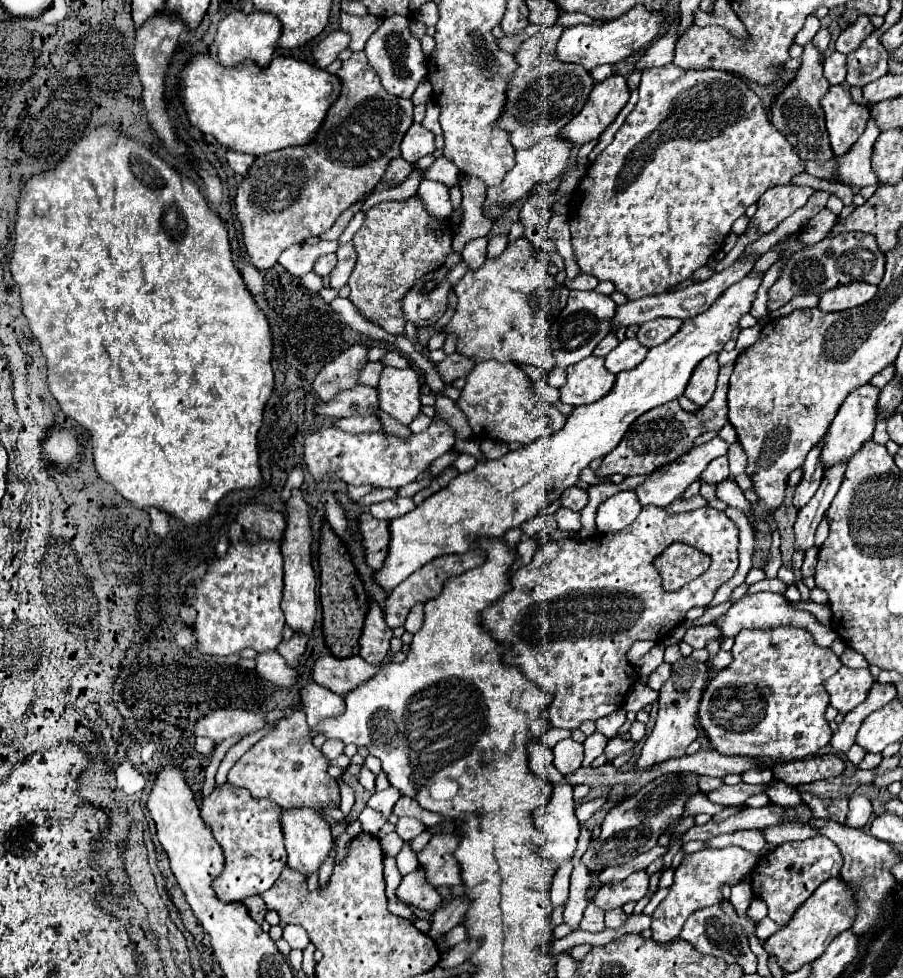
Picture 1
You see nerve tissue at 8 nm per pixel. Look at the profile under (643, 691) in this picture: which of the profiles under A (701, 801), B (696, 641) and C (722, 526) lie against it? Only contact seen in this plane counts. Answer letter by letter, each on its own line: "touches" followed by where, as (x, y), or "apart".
A: apart
B: apart
C: touches (627, 692)

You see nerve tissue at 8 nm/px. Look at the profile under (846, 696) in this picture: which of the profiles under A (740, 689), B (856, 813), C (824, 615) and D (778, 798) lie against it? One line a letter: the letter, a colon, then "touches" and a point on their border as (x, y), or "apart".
A: touches (824, 687)
B: apart
C: apart
D: apart

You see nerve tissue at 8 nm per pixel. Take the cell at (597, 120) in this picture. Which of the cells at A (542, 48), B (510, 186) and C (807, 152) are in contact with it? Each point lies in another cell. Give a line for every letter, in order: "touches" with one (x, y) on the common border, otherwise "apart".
A: touches (581, 109)
B: touches (567, 139)
C: apart

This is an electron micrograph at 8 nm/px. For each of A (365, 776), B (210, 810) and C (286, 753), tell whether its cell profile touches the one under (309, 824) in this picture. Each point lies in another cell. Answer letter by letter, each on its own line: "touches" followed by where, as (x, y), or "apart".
A: apart
B: touches (284, 838)
C: touches (305, 807)

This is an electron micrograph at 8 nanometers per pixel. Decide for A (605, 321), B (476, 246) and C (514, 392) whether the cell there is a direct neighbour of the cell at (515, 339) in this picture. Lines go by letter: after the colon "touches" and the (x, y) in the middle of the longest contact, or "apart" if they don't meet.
A: touches (549, 332)
B: touches (479, 268)
C: touches (497, 361)

